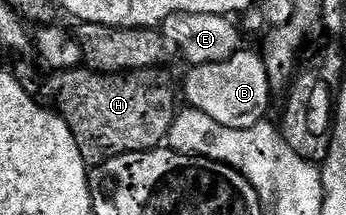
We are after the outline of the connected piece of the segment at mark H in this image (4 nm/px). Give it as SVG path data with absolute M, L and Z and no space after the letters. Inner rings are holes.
M78 68L52 75L48 101L67 128L71 128L86 167L98 166L121 154L156 150L168 139L171 124L179 113L179 90L173 87L173 78L167 71L147 68L127 70L124 74L100 74L97 70Z

